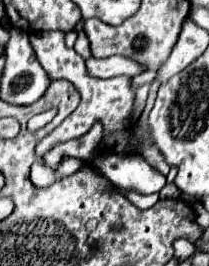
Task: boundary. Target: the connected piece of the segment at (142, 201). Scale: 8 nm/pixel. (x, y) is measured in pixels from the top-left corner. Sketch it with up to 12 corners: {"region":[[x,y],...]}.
{"region":[[124,188],[117,192],[141,210],[159,201],[159,193],[143,195]]}

